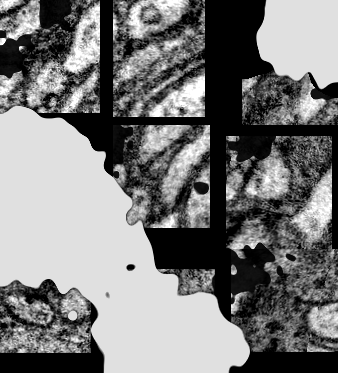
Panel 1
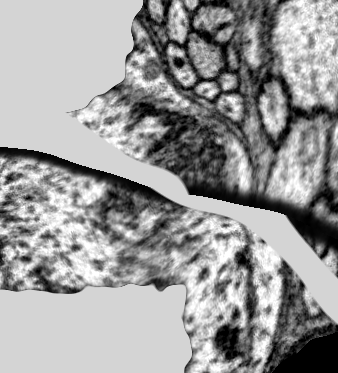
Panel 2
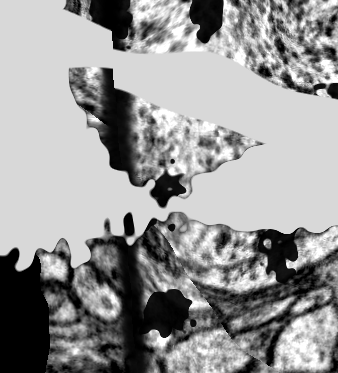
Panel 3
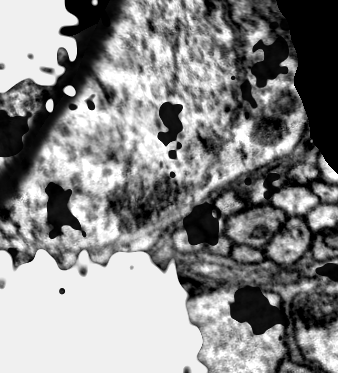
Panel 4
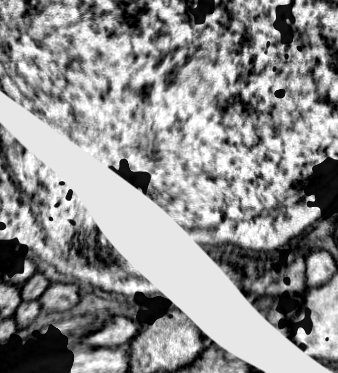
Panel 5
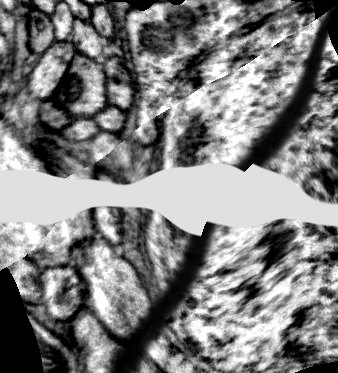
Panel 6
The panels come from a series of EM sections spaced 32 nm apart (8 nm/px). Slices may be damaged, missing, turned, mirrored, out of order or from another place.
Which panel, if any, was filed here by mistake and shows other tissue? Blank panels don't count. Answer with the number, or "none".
1

